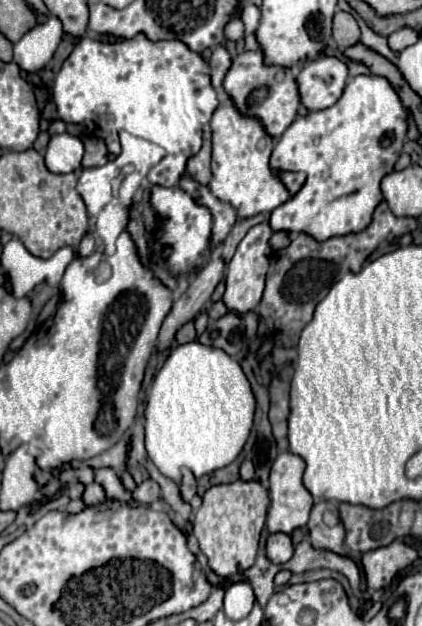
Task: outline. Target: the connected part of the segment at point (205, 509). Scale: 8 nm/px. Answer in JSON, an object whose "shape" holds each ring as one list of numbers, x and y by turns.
{"shape":[[237,480,231,484,211,486,205,492,203,504,193,524,199,548,207,556,209,566,217,576,235,578,253,566,259,548,261,530,265,526,267,508,269,508,269,494,255,480,251,482]]}

